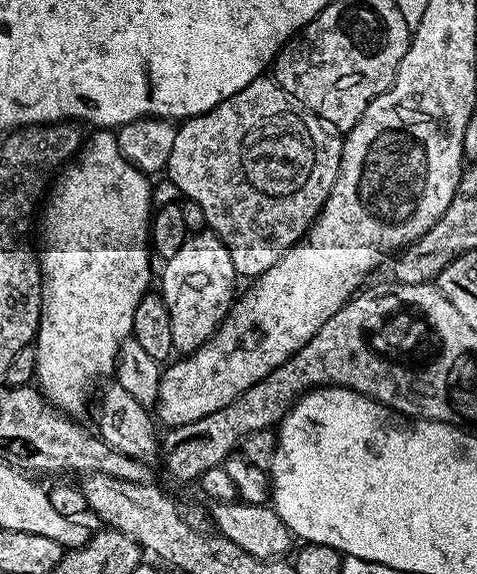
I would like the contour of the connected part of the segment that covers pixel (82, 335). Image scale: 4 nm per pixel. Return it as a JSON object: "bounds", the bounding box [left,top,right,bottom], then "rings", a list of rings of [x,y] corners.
{"bounds":[34,130,154,414],"rings":[[[96,130],[91,134],[89,140],[87,137],[81,143],[71,163],[55,177],[47,193],[44,249],[38,252],[40,325],[34,341],[34,384],[53,408],[65,414],[82,411],[88,404],[92,387],[99,380],[107,381],[113,375],[120,346],[132,335],[134,310],[138,310],[142,298],[149,295],[151,288],[148,287],[154,284],[154,256],[150,251],[150,217],[154,203],[149,177],[138,171],[124,157],[122,150],[118,150],[115,131]]]}

